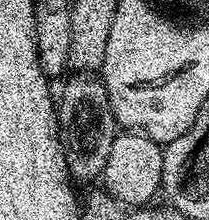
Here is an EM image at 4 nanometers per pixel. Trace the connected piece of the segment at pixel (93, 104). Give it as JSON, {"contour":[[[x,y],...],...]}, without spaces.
{"contour":[[[79,72],[74,76],[68,77],[62,83],[63,98],[61,94],[61,101],[57,106],[57,113],[59,115],[59,137],[63,139],[63,155],[65,156],[65,164],[67,171],[70,172],[72,179],[76,183],[91,182],[102,175],[105,168],[105,160],[109,160],[109,148],[113,148],[113,140],[117,133],[117,123],[111,105],[107,99],[107,89],[103,83],[102,77],[96,76],[91,72]]]}

